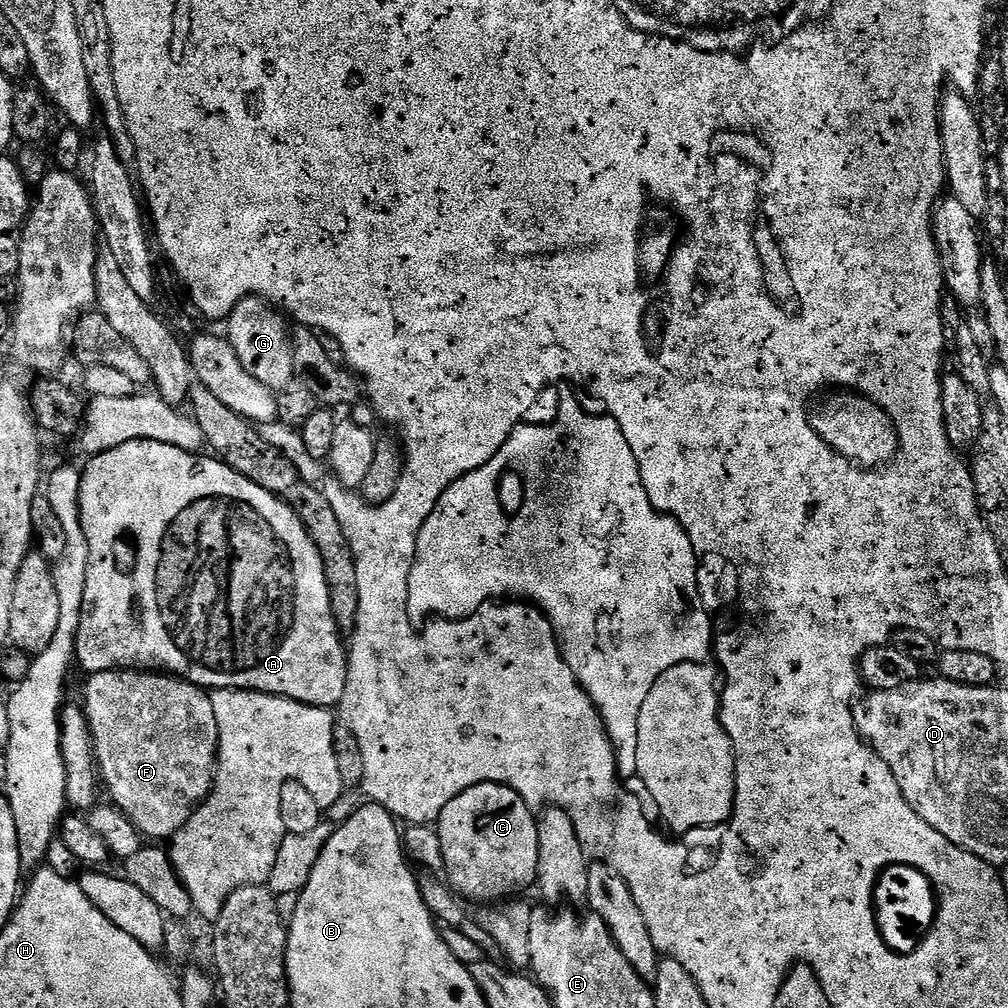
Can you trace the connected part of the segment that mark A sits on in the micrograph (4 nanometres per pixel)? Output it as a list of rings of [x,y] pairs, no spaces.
[[[135,440],[134,442],[126,442],[122,446],[114,446],[114,450],[106,450],[105,452],[97,452],[91,457],[92,460],[88,465],[83,465],[82,475],[80,478],[80,521],[82,522],[82,530],[86,534],[86,542],[90,550],[90,558],[88,559],[88,569],[86,570],[86,590],[84,591],[84,611],[80,614],[80,629],[76,635],[76,655],[75,663],[85,668],[85,673],[94,672],[110,672],[113,670],[163,670],[168,674],[175,674],[181,680],[188,680],[192,684],[198,685],[205,690],[215,690],[217,688],[243,688],[254,692],[265,692],[271,696],[285,696],[291,700],[297,700],[303,704],[309,704],[315,708],[335,709],[344,699],[344,691],[346,690],[346,674],[348,673],[348,652],[346,644],[340,641],[342,629],[337,624],[334,614],[332,613],[332,603],[330,602],[330,590],[326,582],[326,574],[324,573],[324,563],[320,557],[320,551],[314,546],[314,542],[310,538],[310,534],[304,528],[304,523],[300,521],[300,515],[294,511],[290,505],[275,496],[270,490],[266,490],[262,486],[258,486],[250,478],[246,478],[242,474],[238,474],[229,464],[217,458],[215,455],[197,454],[187,452],[178,446],[163,444],[157,440]]]

